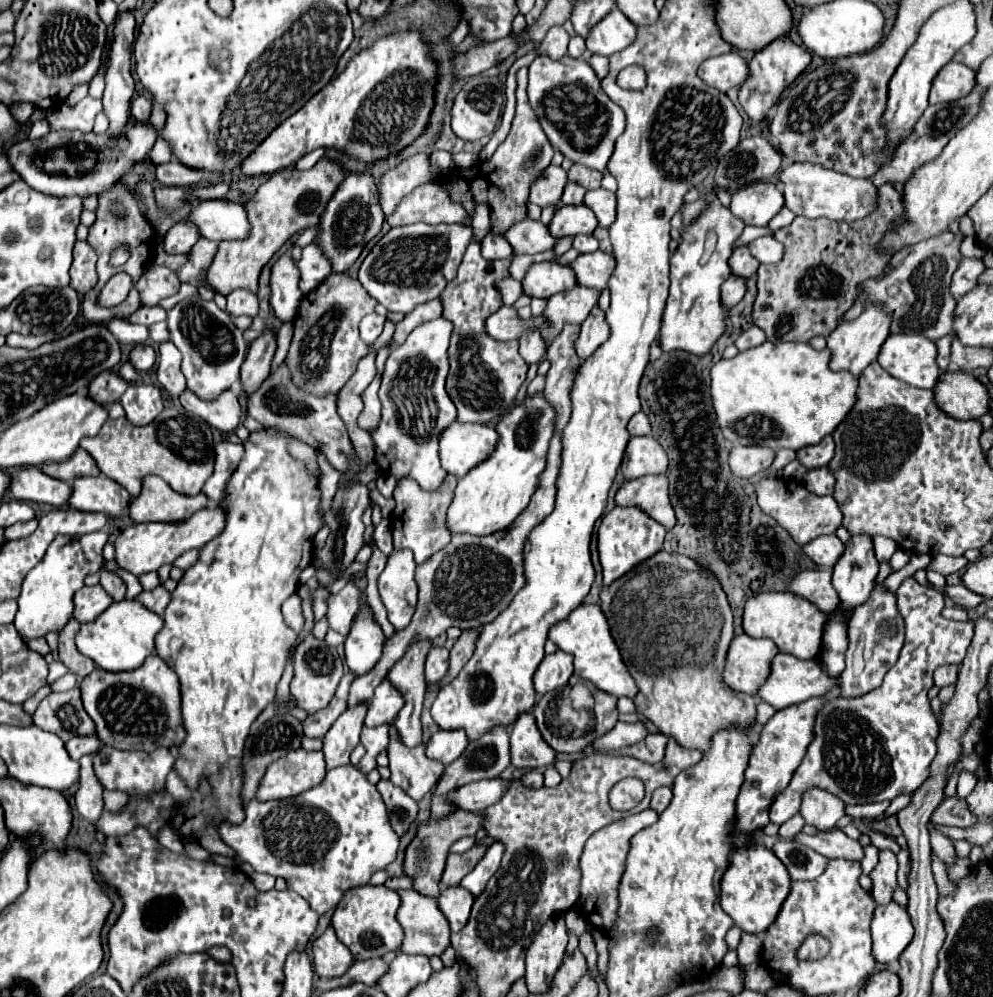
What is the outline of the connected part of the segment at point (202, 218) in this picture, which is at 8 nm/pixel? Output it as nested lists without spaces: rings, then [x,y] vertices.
[[[206,200],[192,206],[190,214],[182,220],[198,228],[202,238],[208,240],[234,240],[244,238],[250,230],[246,222],[246,212],[238,202],[226,200]]]

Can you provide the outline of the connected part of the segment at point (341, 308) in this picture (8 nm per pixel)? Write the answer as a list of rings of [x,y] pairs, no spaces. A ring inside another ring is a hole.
[[[330,274],[320,286],[302,298],[294,320],[294,338],[286,356],[294,378],[302,386],[310,386],[314,394],[322,390],[340,390],[356,372],[360,358],[368,354],[368,346],[358,336],[362,316],[374,312],[374,298],[366,294],[362,284],[348,274]]]

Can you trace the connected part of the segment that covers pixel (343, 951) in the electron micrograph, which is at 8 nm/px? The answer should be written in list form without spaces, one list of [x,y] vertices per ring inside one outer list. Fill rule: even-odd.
[[[328,926],[326,932],[314,940],[312,952],[314,952],[314,970],[320,978],[334,978],[338,974],[344,974],[350,968],[350,962],[354,962],[354,956],[336,938],[332,926]]]

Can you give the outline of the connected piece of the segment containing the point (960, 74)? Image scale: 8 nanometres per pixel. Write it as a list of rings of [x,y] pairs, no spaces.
[[[948,62],[932,82],[930,104],[964,98],[974,88],[974,82],[976,82],[974,70],[956,62]]]

